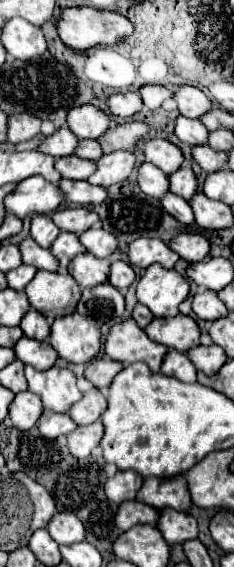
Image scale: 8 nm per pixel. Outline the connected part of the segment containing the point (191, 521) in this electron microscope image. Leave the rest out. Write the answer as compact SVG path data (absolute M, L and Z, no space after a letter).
M164 508L160 512L158 530L162 532L162 536L168 544L182 544L186 540L198 538L196 518L186 512L178 512L174 508Z

